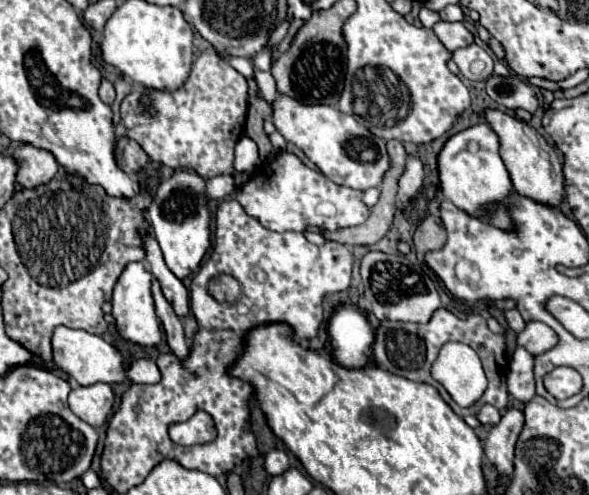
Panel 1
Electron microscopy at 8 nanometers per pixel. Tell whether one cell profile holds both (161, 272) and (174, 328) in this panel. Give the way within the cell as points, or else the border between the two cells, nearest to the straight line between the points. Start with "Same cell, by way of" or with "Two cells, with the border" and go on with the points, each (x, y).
Two cells, with the border (154, 277), (160, 282), (163, 294), (173, 307), (175, 314), (182, 319)

